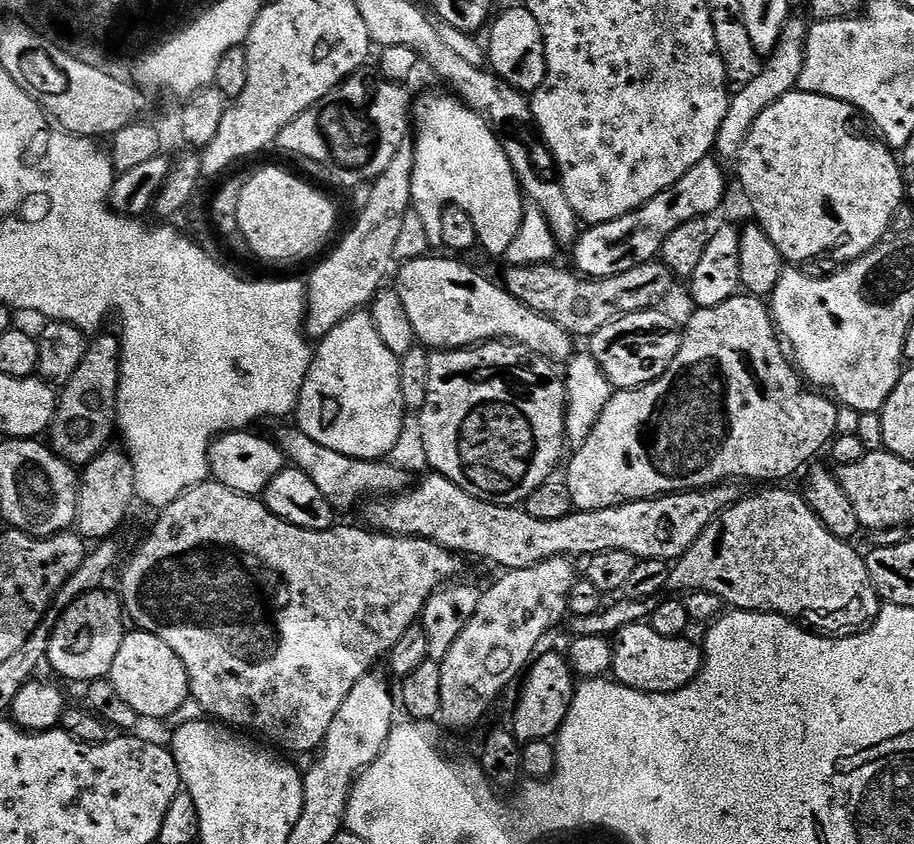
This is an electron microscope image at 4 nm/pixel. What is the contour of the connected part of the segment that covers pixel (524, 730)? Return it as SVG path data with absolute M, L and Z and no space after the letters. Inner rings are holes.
M558 652L539 653L525 671L524 682L514 708L510 727L521 744L551 739L561 725L572 704L576 680L569 659Z

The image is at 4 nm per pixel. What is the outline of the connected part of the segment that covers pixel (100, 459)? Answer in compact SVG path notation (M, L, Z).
M104 448L89 464L83 465L78 476L80 493L74 528L88 542L99 542L113 537L116 534L114 532L127 518L128 511L132 508L132 500L137 499L132 460L127 451L117 448Z

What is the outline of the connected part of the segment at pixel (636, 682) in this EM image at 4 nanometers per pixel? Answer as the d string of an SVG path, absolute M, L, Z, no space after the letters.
M641 622L628 624L618 630L612 640L612 671L617 684L625 684L628 688L643 692L676 692L685 688L700 672L702 648L699 643L688 640L684 636L663 636L652 628L651 623Z

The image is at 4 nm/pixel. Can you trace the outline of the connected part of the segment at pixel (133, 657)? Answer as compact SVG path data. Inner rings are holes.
M132 630L125 635L114 657L110 679L118 695L145 721L164 720L190 700L188 675L182 658L178 658L162 638L149 632Z

